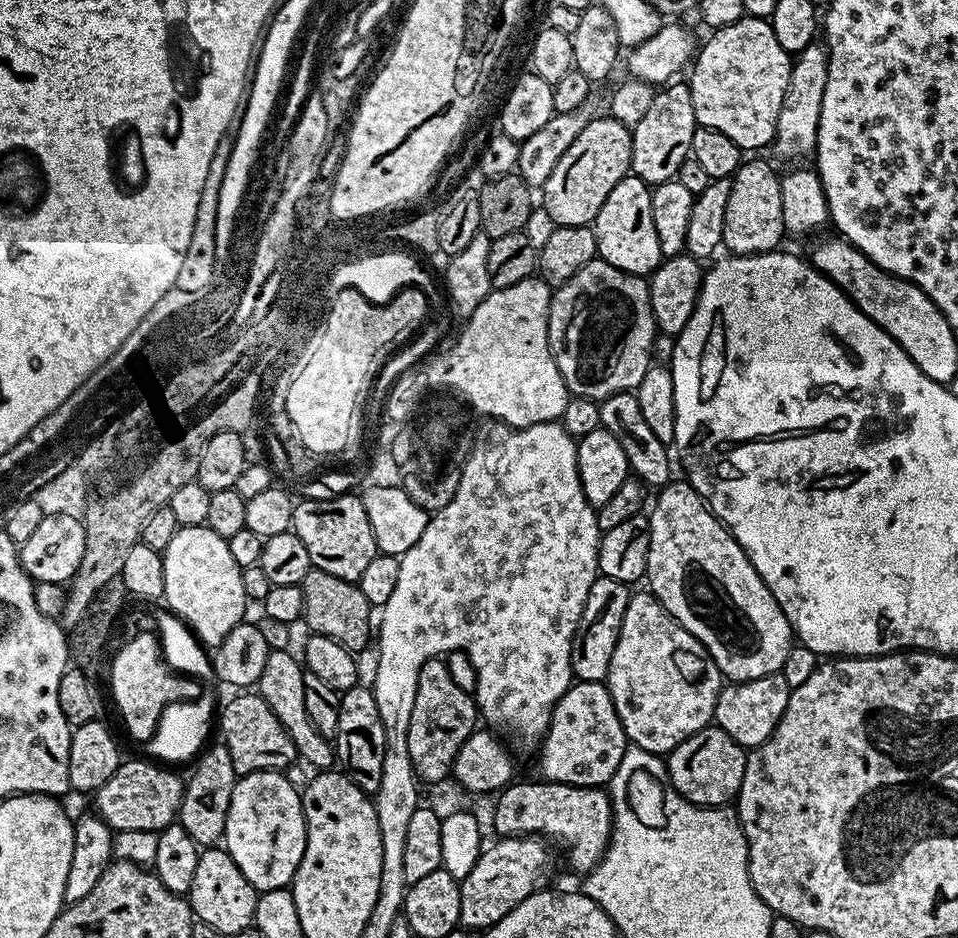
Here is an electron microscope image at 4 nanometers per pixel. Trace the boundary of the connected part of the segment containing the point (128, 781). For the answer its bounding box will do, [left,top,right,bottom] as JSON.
[95,759,185,833]

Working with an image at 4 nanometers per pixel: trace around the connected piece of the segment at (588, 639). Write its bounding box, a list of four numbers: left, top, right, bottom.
[572,575,629,681]

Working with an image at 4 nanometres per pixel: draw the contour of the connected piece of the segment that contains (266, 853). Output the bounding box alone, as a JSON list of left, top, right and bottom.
[223,771,308,892]

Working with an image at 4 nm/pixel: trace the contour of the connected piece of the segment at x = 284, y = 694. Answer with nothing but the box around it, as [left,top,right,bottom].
[258,650,334,770]

